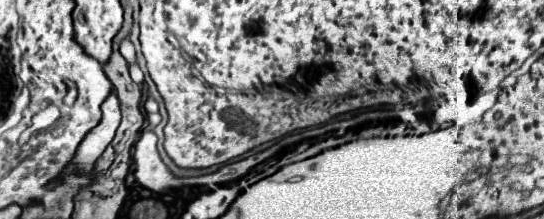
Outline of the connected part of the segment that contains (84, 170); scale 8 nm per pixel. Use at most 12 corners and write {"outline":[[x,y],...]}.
{"outline":[[115,90],[101,106],[101,122],[75,150],[71,170],[89,174],[121,122]]}

